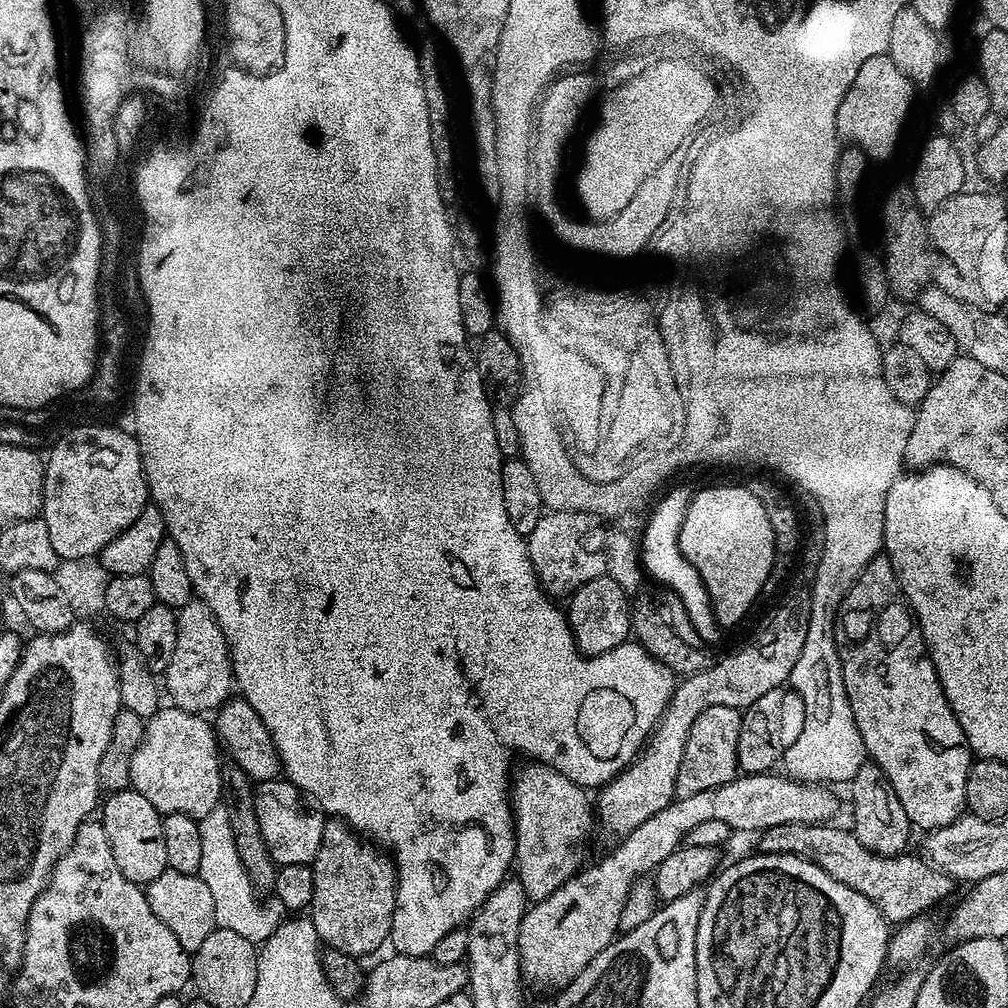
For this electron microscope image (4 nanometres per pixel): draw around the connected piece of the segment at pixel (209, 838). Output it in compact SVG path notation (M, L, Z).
M217 806L210 810L210 814L199 817L198 823L202 834L202 862L198 874L214 897L214 918L217 925L226 930L234 930L234 934L242 934L242 938L252 944L263 944L272 937L282 920L281 917L276 917L275 907L272 909L270 905L260 901L263 899L250 882L242 866L242 858L238 858L238 846L234 846L234 834L230 830L230 810L227 806Z

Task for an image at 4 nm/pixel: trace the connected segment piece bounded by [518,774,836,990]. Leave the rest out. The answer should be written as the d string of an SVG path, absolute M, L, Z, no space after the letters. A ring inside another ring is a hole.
M740 774L726 786L718 786L714 790L704 790L702 794L690 794L690 798L673 799L671 804L663 808L654 818L642 822L633 832L623 837L624 844L613 850L612 856L594 865L589 872L581 871L575 878L566 881L558 890L554 890L544 900L537 900L525 911L520 923L518 947L520 949L520 970L525 981L533 980L540 988L556 988L563 990L570 981L582 974L582 970L606 946L617 939L621 931L620 919L622 910L628 901L633 884L643 875L651 873L675 848L687 841L690 830L702 822L726 822L737 833L756 832L763 834L769 828L783 824L816 824L831 821L836 812L836 800L825 789L807 786L792 778L777 774Z

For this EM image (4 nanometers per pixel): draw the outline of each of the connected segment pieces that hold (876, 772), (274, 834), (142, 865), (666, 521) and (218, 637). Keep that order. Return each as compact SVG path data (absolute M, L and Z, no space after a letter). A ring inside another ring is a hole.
M865 762L858 774L850 782L852 788L852 824L858 842L866 850L880 856L899 856L905 851L908 839L914 833L914 825L908 820L902 802L893 790L892 783L884 776L884 771L875 762Z
M286 778L259 781L255 785L254 795L258 827L262 829L262 838L266 838L266 846L272 859L277 865L311 864L322 846L325 817L315 811L304 813L304 808L300 805L300 789L294 787Z
M134 790L114 792L107 798L109 800L105 799L102 804L102 823L106 830L106 838L110 838L114 862L118 862L118 870L122 870L122 874L126 874L130 882L147 886L154 882L154 878L169 871L164 816L157 808L150 806L150 798Z
M680 486L672 489L664 498L664 501L652 512L648 525L644 528L644 544L639 545L639 554L642 557L643 570L649 577L661 580L672 591L671 595L680 600L689 622L697 632L705 645L711 646L722 635L720 623L716 621L716 615L710 602L710 594L694 566L682 554L680 549L680 535L682 534L682 522L686 522L686 514L692 505L693 489Z
M193 598L176 612L176 645L162 680L167 695L168 692L172 695L171 703L187 712L215 713L233 695L232 660L228 656L228 643L212 611L198 598Z

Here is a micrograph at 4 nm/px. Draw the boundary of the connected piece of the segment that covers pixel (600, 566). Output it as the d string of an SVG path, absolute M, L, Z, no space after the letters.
M548 510L541 515L538 526L534 526L534 530L527 533L530 562L534 566L540 585L543 586L549 597L571 597L572 593L577 592L586 582L605 575L605 557L591 552L584 545L584 539L587 538L592 524L594 524L594 518L585 512L553 512Z

